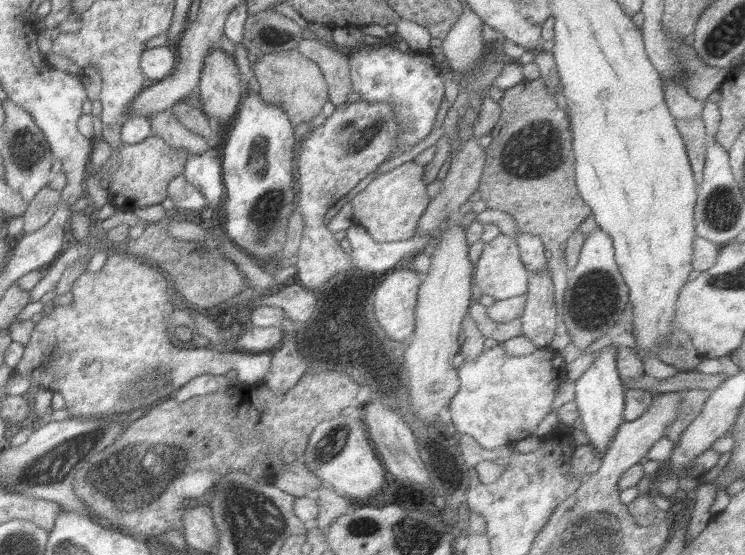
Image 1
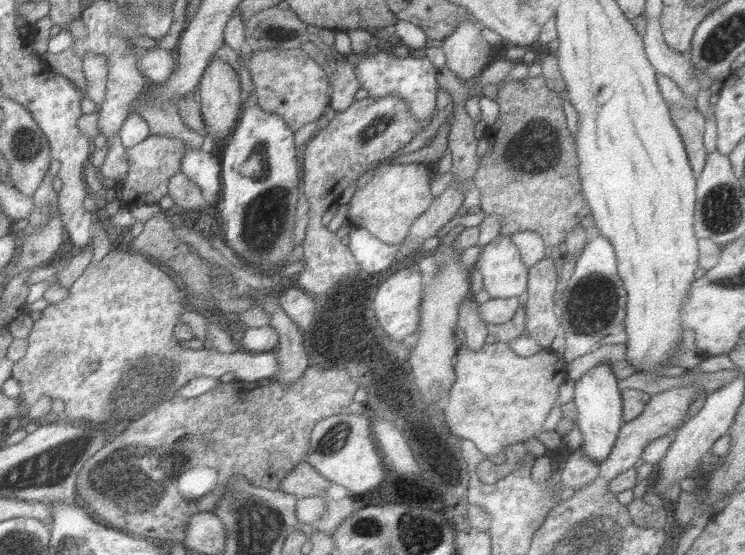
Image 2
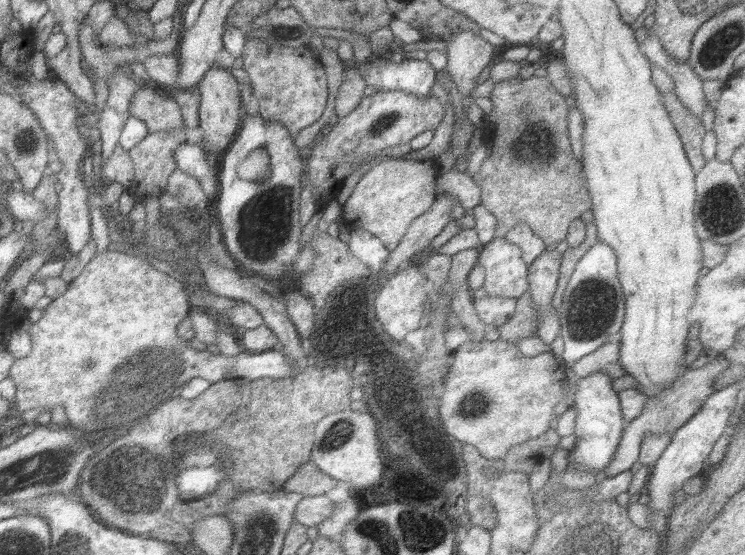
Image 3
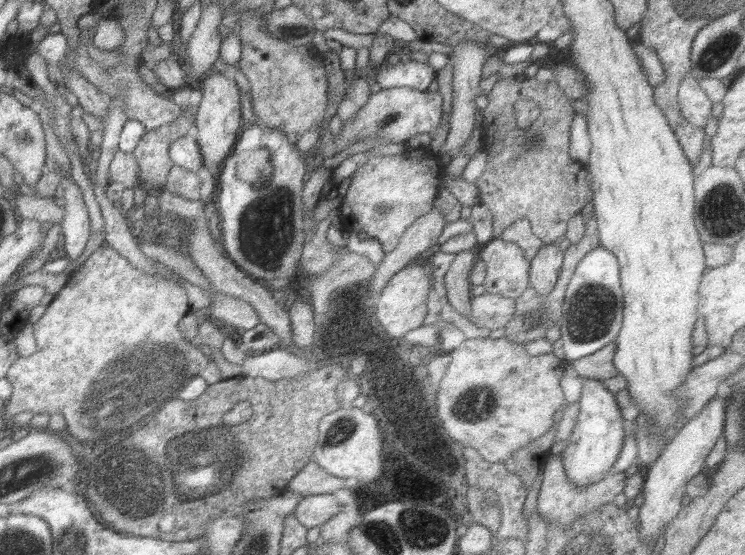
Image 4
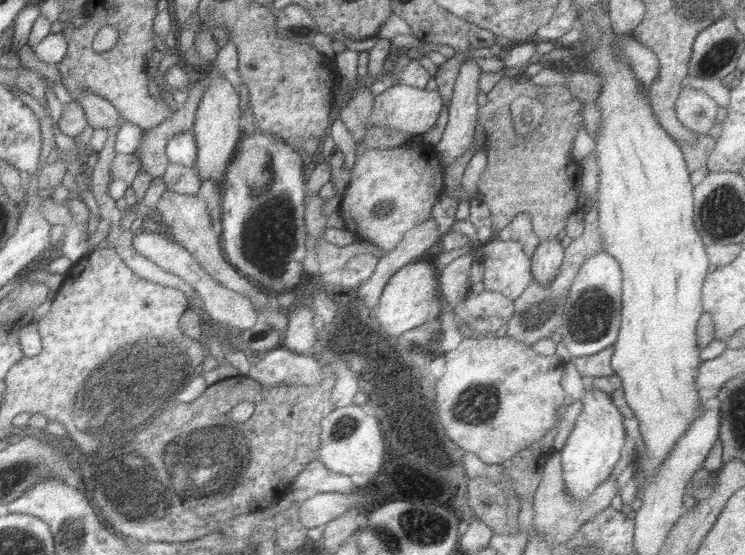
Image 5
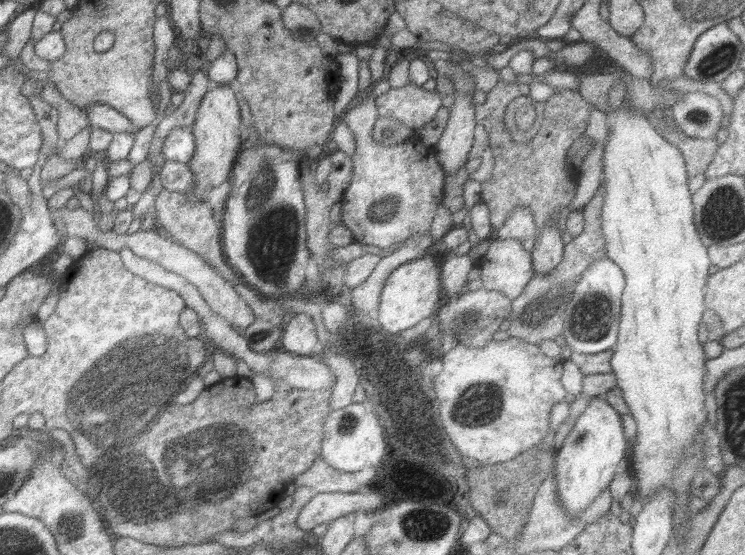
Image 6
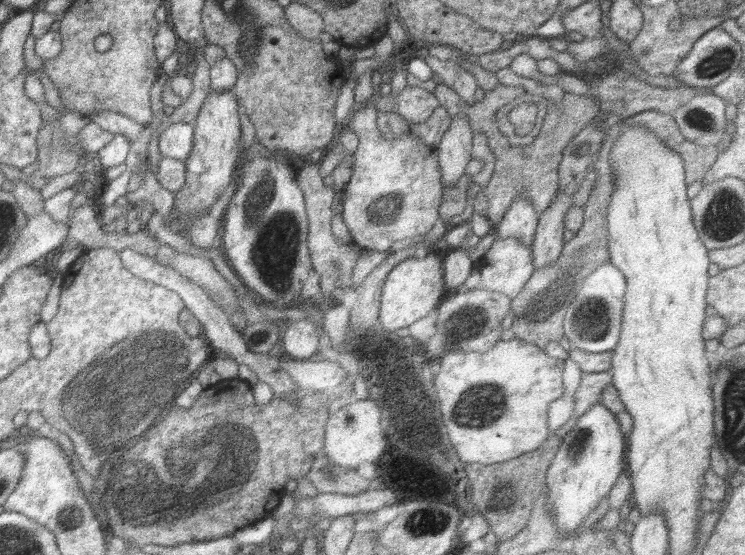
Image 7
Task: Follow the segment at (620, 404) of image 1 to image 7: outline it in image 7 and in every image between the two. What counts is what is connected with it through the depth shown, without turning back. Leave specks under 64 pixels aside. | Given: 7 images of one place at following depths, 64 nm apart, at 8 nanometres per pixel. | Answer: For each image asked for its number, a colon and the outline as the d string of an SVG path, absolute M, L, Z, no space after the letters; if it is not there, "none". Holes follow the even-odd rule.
2: M609 362L597 364L595 368L591 368L587 374L583 374L575 382L573 402L577 406L577 426L583 436L581 448L585 448L583 452L591 460L597 460L597 464L609 456L609 452L619 436L619 430L623 426L623 398L621 398L621 392L617 390L617 384L619 384L619 380L615 378Z
3: M593 372L575 384L575 446L567 456L569 464L575 464L579 468L589 468L601 472L607 464L611 464L615 450L619 446L621 434L625 430L625 418L621 412L621 400L619 394L613 392L613 380L609 374Z
4: M581 380L581 394L579 394L579 418L577 424L567 440L563 454L563 468L565 474L573 480L575 486L589 486L599 480L605 472L609 472L625 444L625 430L627 424L623 420L621 408L617 404L615 394L607 392L601 380Z
5: M587 390L581 398L583 410L579 418L575 420L575 426L561 448L561 468L563 468L563 482L569 496L575 500L581 500L583 496L589 496L595 492L595 488L607 480L613 470L621 464L621 450L625 444L625 426L623 426L623 414L613 404L611 394L599 392L599 390Z
6: M601 396L589 398L587 408L577 418L573 430L567 434L565 444L557 450L555 482L557 494L569 514L581 512L593 504L593 500L609 486L611 478L625 466L625 434L621 414Z
7: M601 402L591 406L577 420L575 428L565 434L545 476L545 486L549 488L547 506L555 514L557 528L561 532L579 528L579 524L597 508L597 504L607 498L607 492L615 484L619 472L625 472L625 438L627 436L621 432L617 416Z

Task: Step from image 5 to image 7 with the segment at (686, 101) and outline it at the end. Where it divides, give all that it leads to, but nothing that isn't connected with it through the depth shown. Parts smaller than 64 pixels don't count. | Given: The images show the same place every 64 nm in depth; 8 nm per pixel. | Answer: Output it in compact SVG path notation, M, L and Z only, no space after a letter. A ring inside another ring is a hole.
M713 92L693 96L685 106L671 112L679 132L689 144L719 146L725 136L725 100Z

